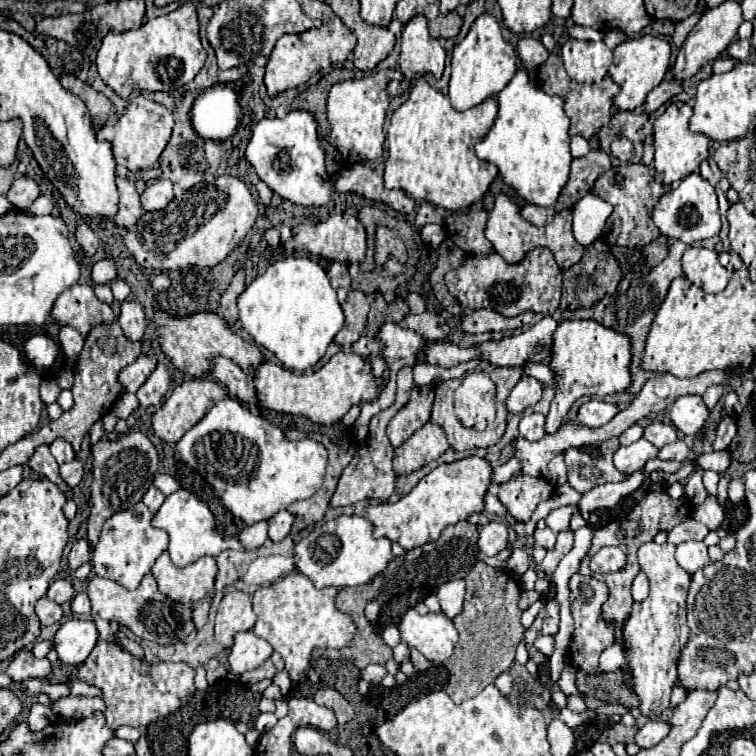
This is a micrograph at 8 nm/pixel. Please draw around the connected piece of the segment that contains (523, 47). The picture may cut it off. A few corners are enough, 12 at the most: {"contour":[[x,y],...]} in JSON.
{"contour":[[521,38],[517,54],[525,70],[549,58],[539,38]]}

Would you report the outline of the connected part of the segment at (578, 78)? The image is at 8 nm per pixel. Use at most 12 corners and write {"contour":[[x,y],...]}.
{"contour":[[569,38],[563,64],[581,84],[601,82],[613,64],[605,42]]}

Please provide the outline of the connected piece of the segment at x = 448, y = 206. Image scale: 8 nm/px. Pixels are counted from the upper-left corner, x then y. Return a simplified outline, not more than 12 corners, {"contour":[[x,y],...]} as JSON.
{"contour":[[417,80],[387,128],[385,186],[451,212],[497,166],[473,148],[493,96],[457,112]]}

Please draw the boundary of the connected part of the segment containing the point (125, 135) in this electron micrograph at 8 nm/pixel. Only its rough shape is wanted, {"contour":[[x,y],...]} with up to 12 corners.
{"contour":[[143,96],[97,138],[117,164],[151,168],[169,142],[173,118]]}

